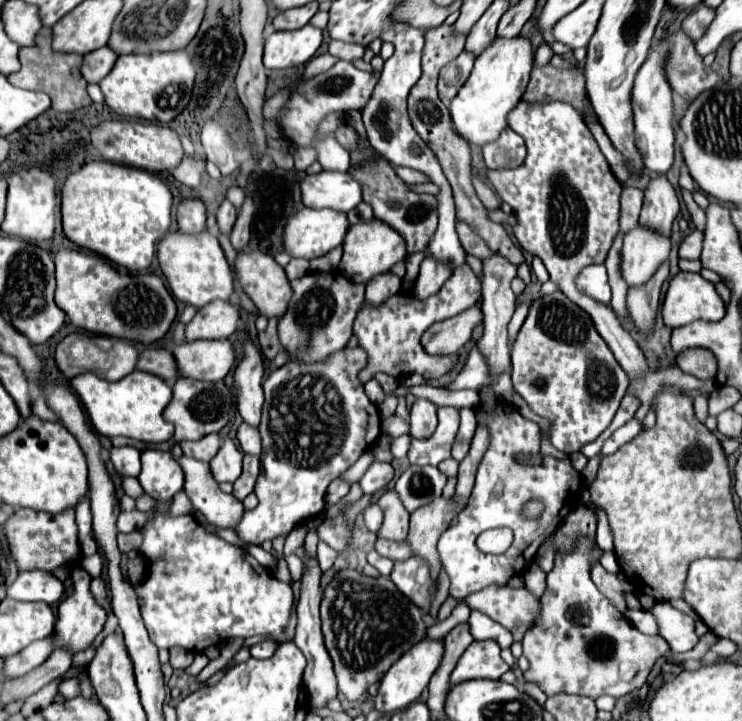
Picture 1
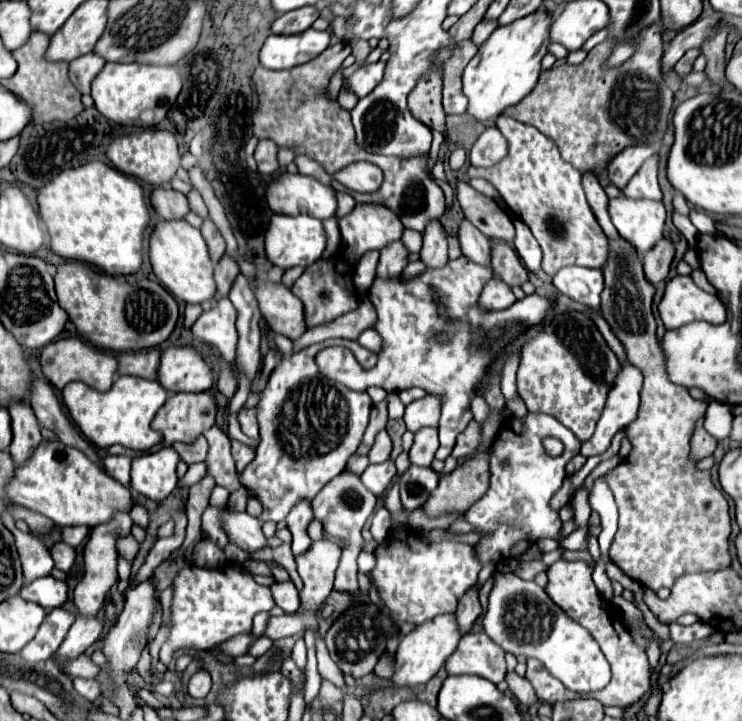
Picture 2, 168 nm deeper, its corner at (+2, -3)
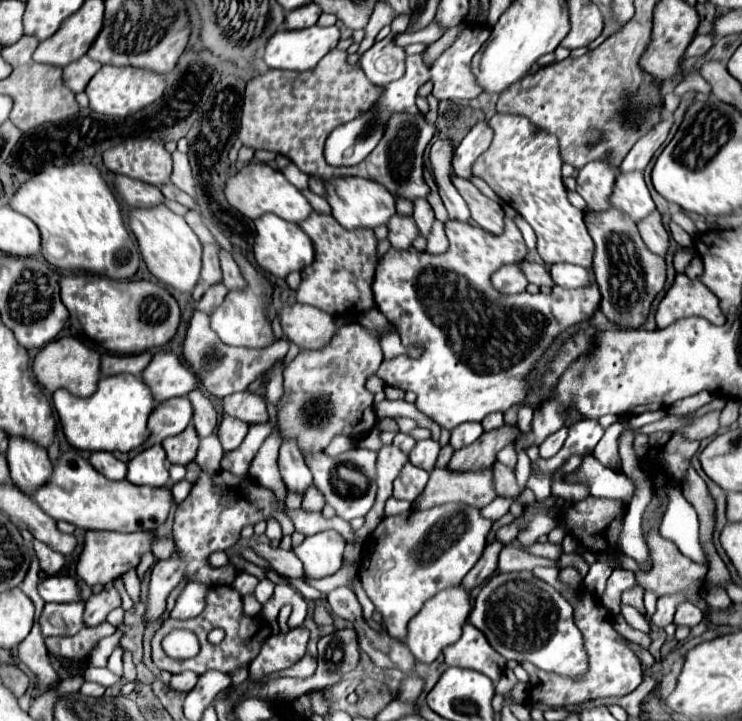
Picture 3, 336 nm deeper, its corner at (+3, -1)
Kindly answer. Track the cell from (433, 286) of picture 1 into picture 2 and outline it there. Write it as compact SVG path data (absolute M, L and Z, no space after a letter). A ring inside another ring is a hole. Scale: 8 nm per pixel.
M439 219L429 221L423 231L421 261L425 261L429 269L437 269L447 263L447 237Z

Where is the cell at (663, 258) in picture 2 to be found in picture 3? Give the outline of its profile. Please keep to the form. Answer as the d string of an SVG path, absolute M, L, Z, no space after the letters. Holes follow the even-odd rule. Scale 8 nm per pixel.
M654 211L652 217L648 215L644 221L640 221L638 231L640 231L642 241L646 243L646 247L648 247L652 253L656 253L656 255L660 255L660 257L666 255L666 251L668 251L668 247L670 247L670 235L668 235L668 231L664 229L658 211Z

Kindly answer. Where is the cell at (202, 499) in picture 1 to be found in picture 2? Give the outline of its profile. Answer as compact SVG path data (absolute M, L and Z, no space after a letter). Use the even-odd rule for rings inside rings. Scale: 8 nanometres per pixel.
M225 507L223 513L223 529L229 535L229 541L235 543L237 547L255 553L267 547L267 539L261 531L259 519L247 515L247 513L235 513L229 507Z

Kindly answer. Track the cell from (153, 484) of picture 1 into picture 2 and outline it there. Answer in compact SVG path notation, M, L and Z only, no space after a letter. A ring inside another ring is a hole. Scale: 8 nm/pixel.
M163 447L155 453L139 455L133 459L131 465L131 487L153 499L163 501L175 487L177 487L177 475L175 467L179 463L179 455L173 447Z

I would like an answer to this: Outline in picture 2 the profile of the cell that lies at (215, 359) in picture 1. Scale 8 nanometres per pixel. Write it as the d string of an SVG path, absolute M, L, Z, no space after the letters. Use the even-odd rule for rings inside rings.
M169 347L161 355L157 381L169 393L199 393L213 385L213 369L191 347Z

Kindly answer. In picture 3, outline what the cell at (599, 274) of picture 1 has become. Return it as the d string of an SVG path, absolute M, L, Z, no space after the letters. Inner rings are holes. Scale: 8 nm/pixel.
M554 263L550 269L550 275L556 281L556 285L566 287L566 289L580 289L580 287L590 285L592 281L590 269L584 269L572 263Z

